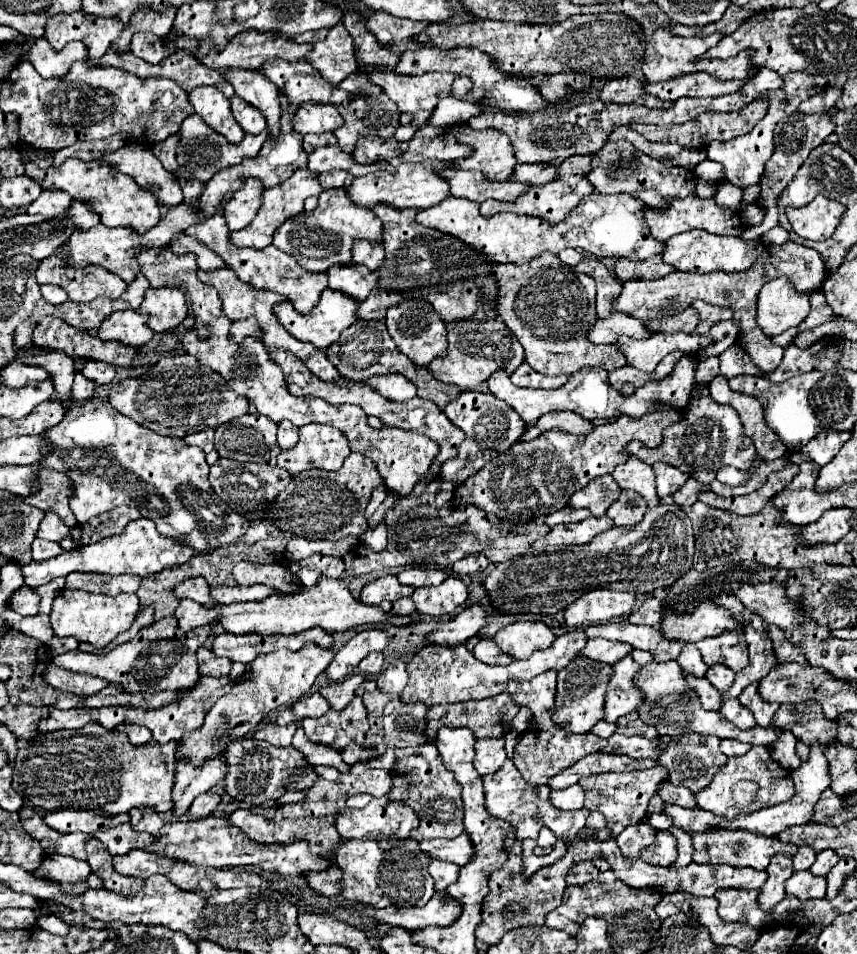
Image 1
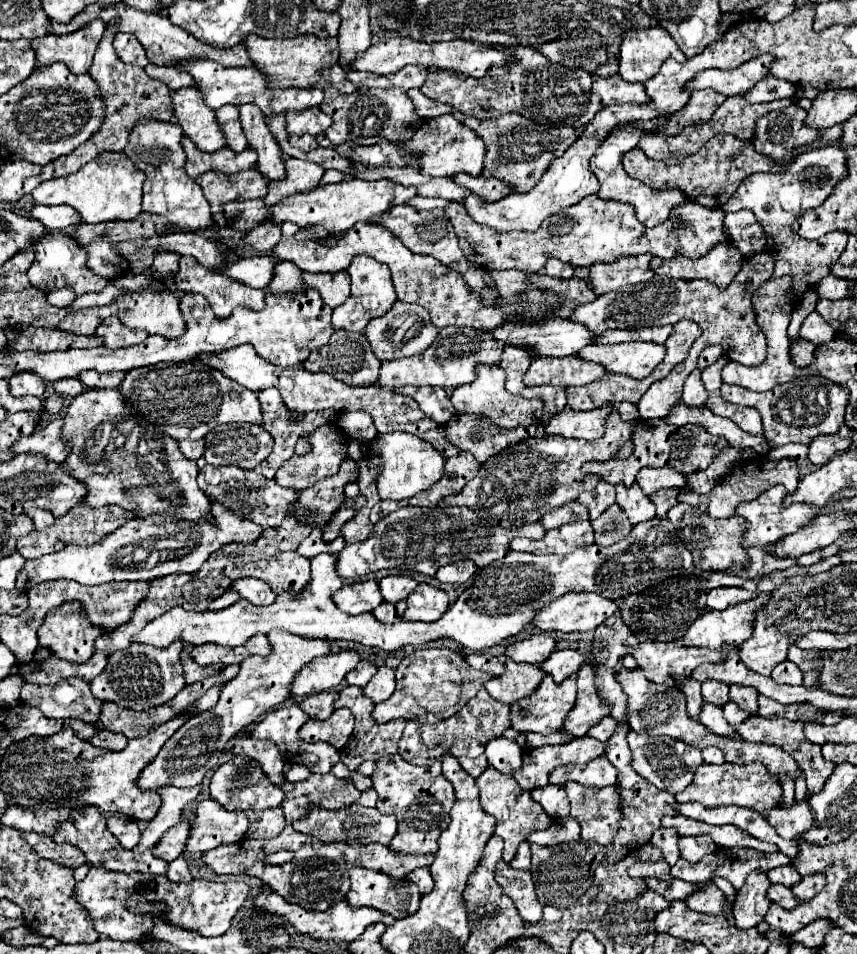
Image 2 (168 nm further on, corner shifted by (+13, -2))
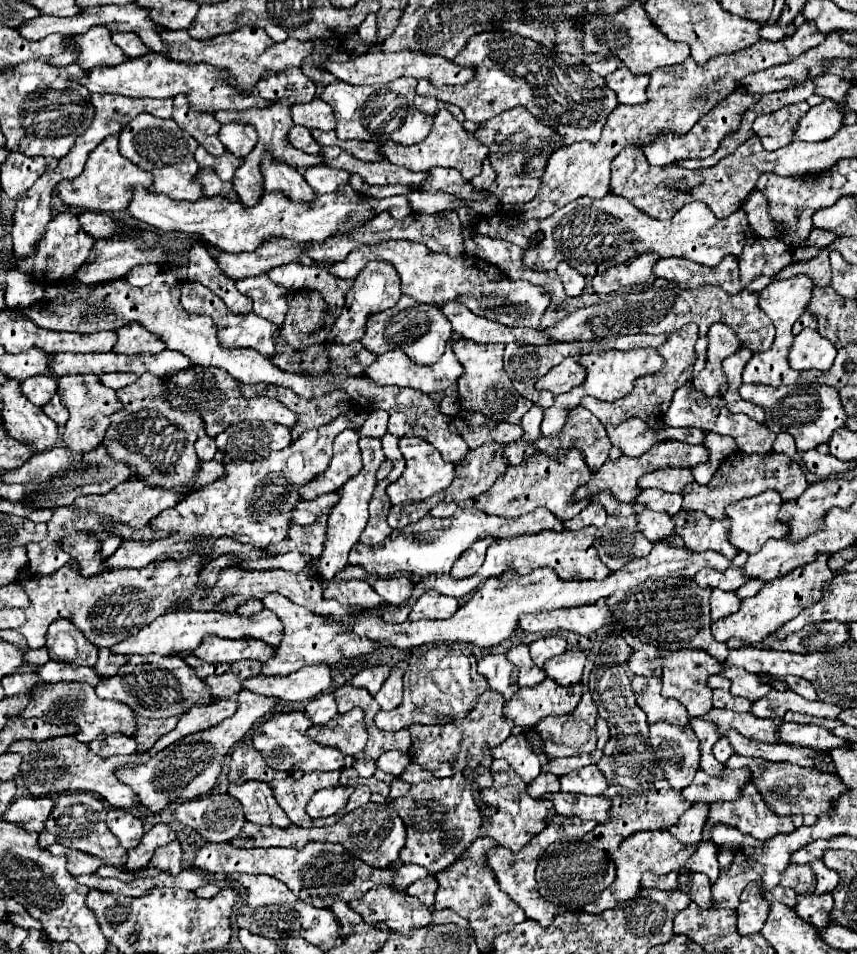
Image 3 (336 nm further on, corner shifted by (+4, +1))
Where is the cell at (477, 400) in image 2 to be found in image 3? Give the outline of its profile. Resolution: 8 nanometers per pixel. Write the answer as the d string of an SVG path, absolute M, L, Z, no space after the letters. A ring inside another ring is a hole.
M457 339L453 343L453 353L457 361L463 365L463 375L459 377L459 403L467 411L481 411L483 415L505 421L505 423L521 423L523 415L533 405L521 395L515 395L515 389L511 387L511 379L507 377L503 369L503 347L501 345L479 345L467 339Z

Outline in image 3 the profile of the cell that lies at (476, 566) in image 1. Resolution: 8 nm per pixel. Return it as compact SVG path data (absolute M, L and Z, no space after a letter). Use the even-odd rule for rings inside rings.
M487 537L483 541L473 543L455 563L451 569L451 575L457 575L461 579L461 575L473 575L473 571L477 571L485 559L485 549L489 547L489 543L493 543L493 537Z

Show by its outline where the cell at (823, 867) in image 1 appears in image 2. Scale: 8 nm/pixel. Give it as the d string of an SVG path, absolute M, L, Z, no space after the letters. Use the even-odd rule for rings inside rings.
M822 872L808 874L808 876L804 876L798 884L792 886L792 892L796 894L796 898L800 898L800 900L806 902L808 898L814 898L814 896L822 890L824 882L826 882L826 876L824 876Z

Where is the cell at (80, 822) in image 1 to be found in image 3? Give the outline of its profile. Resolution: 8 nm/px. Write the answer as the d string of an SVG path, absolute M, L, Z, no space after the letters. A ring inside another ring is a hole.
M19 797L5 811L3 819L23 827L25 831L41 833L41 827L45 827L45 817L49 817L53 805L49 797Z

